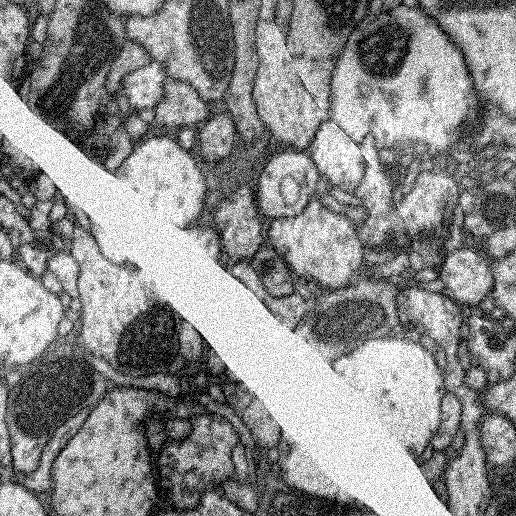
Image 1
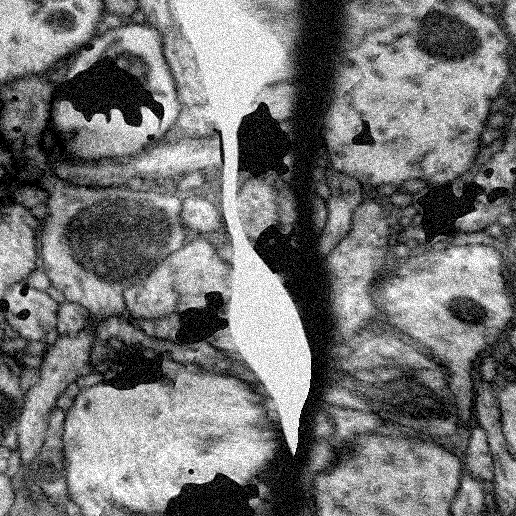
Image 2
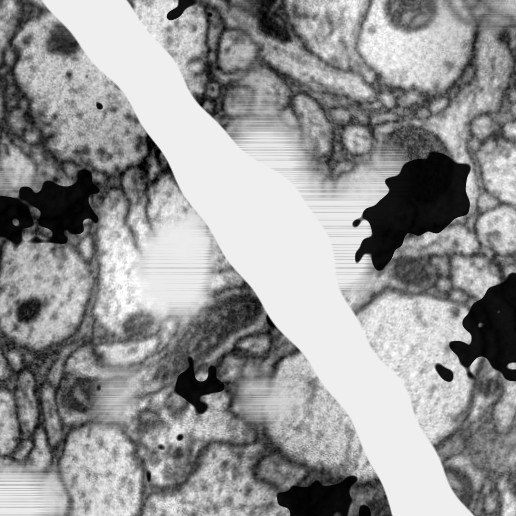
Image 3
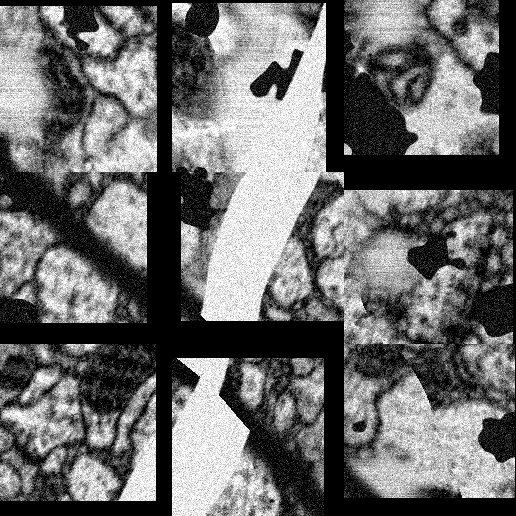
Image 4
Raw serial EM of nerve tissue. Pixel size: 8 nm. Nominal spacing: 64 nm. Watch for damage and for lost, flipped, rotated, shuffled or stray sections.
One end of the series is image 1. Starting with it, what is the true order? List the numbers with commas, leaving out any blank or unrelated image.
1, 4, 3, 2

